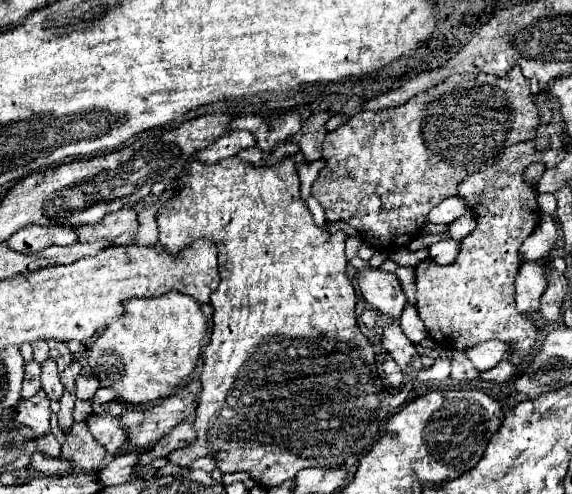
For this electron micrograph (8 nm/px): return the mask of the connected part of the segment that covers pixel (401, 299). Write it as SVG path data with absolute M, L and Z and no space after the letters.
M368 268L356 274L360 292L364 300L380 310L382 314L398 320L406 306L406 294L400 286L400 280L392 272L384 272L380 268Z

